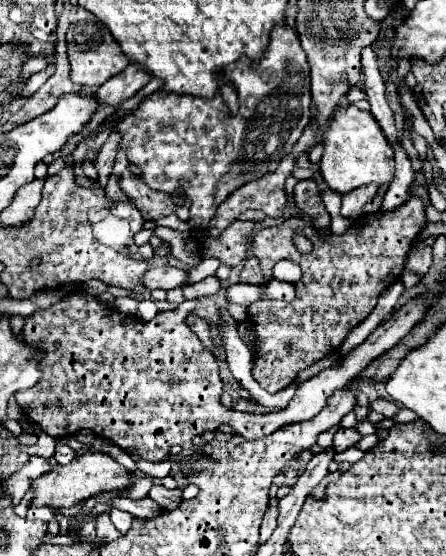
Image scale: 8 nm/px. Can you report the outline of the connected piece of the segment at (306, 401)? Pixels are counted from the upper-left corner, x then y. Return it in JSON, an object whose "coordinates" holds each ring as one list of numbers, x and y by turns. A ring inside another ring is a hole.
{"coordinates":[[76,290,72,294,66,294,60,302,52,304,50,308,36,310,32,316,26,318,22,338,24,342,28,342,30,348,40,348,44,352,44,358,40,362,42,378,34,388,16,394,22,412,52,438,66,438,66,434,70,436,82,428,88,428,96,436,124,450,134,450,134,458,144,458,148,462,162,462,170,456,170,446,184,444,194,436,200,436,202,432,212,432,220,424,232,426,234,432,244,436,246,440,258,440,282,426,310,420,312,416,316,416,334,390,344,388,372,360,394,348,412,330,412,326,416,326,424,318,426,312,426,304,422,304,418,298,408,300,402,308,398,308,392,314,392,318,380,324,368,336,368,340,360,348,356,348,356,352,350,352,334,368,326,368,318,376,300,384,296,388,296,396,292,398,286,410,276,410,270,414,248,414,228,410,226,406,222,406,222,380,218,376,218,362,184,322,186,316,194,310,194,306,196,300,186,300,178,306,178,310,159,312,154,320,142,322,134,316,116,312,114,308,106,308,102,302,98,302,98,298,90,296,88,292]]}

